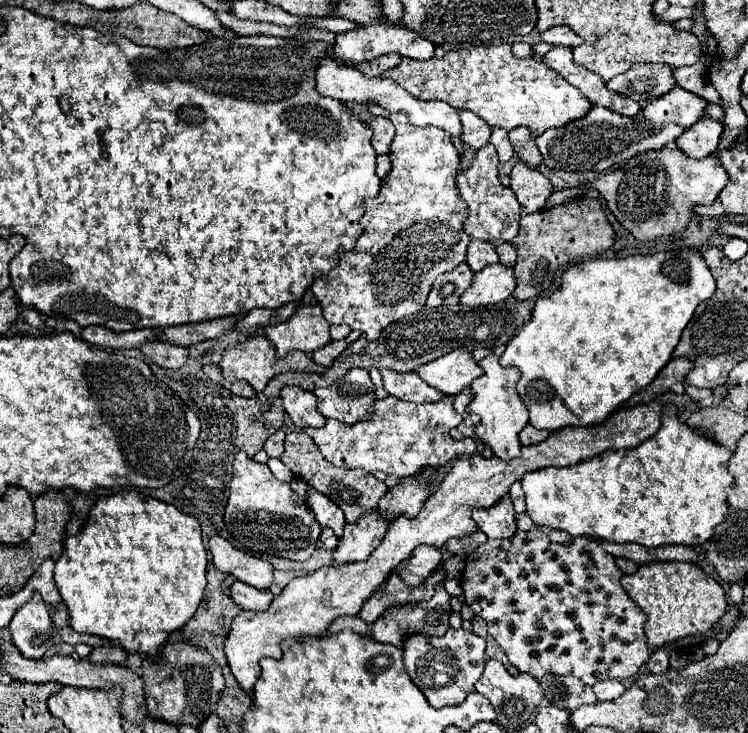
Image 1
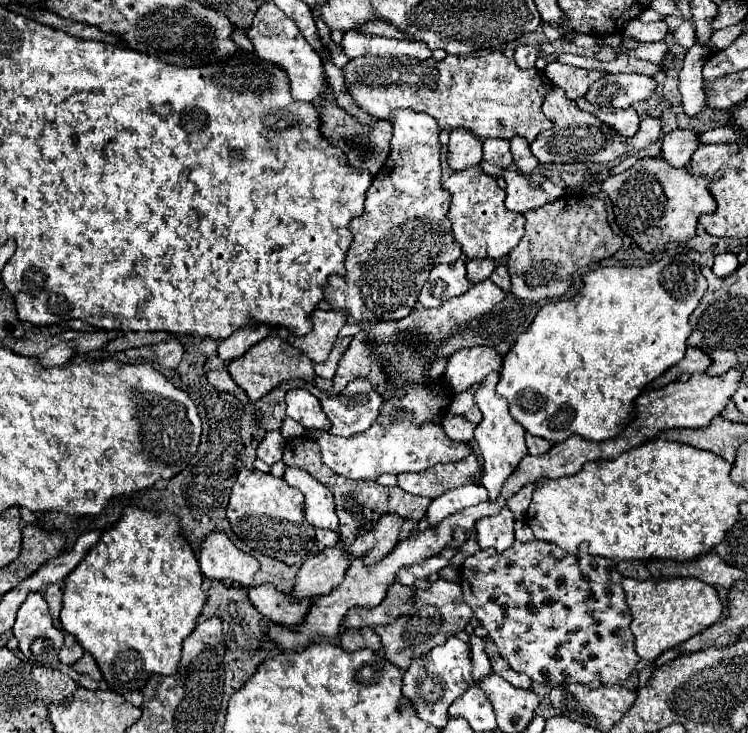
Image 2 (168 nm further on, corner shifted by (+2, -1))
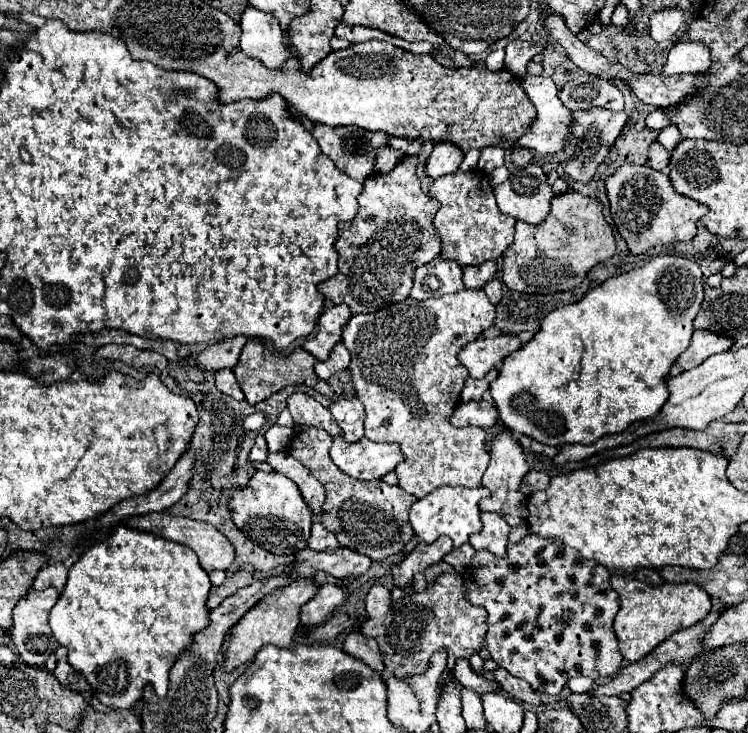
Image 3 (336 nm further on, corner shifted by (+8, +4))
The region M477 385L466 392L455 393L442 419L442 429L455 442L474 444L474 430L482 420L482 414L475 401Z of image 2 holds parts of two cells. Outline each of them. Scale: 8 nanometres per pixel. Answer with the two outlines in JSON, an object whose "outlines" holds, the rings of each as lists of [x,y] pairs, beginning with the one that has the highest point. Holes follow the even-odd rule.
{"outlines":[[[[477,385],[472,386],[466,392],[455,393],[451,397],[450,406],[447,409],[448,414],[455,414],[455,416],[464,416],[470,422],[475,425],[480,424],[482,420],[482,414],[475,401],[475,393]]],[[[445,413],[441,426],[450,440],[474,444],[474,430],[477,425],[464,418],[464,416]]]]}

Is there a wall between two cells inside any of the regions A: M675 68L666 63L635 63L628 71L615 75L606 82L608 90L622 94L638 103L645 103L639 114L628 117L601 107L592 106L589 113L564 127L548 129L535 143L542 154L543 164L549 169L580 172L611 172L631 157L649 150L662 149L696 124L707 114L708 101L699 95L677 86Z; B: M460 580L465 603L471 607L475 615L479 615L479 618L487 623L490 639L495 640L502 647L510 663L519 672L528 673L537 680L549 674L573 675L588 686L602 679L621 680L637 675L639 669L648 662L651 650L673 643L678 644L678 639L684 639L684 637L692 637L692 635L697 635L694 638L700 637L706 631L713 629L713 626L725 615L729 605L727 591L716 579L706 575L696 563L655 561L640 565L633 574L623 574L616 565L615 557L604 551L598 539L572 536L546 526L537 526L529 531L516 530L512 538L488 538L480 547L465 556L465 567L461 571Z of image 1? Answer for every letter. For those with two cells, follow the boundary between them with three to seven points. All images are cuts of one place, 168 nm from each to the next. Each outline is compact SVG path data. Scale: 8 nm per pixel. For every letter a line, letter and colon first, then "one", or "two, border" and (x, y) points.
A: two, border (677, 86), (660, 96), (652, 98), (646, 104)
B: two, border (623, 574), (619, 579), (619, 583), (646, 616), (643, 630), (650, 650)

